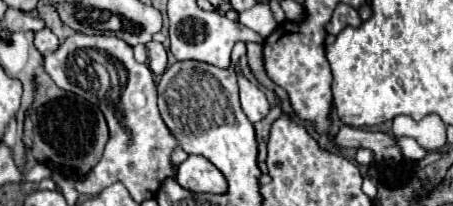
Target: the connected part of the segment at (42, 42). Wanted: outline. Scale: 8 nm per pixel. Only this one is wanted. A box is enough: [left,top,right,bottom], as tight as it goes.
[35,29,59,53]

